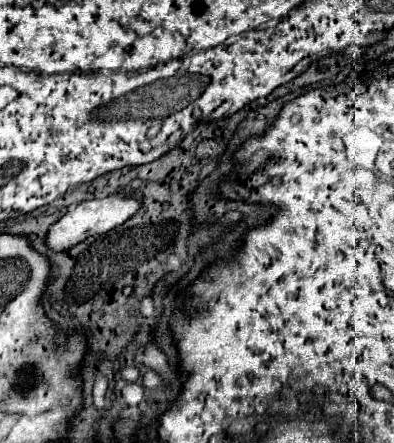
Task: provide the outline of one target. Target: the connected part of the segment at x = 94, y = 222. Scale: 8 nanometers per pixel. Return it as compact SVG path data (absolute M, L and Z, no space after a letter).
M114 193L106 199L94 199L94 201L84 201L78 207L70 209L60 221L50 225L44 243L52 253L64 253L70 251L74 245L82 243L86 237L102 235L118 225L122 225L128 217L132 217L140 207L140 197L138 195L126 195L126 193Z

